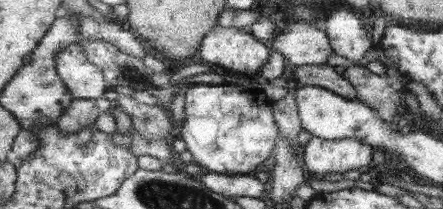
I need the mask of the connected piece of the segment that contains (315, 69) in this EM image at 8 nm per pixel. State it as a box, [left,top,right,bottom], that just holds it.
[290,64,358,100]

